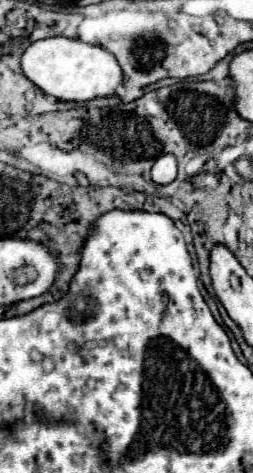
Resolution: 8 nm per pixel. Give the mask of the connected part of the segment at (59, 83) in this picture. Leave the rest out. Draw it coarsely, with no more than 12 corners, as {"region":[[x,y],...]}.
{"region":[[32,42],[24,76],[44,94],[84,102],[124,82],[102,46]]}

